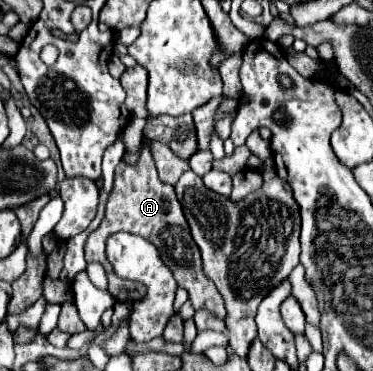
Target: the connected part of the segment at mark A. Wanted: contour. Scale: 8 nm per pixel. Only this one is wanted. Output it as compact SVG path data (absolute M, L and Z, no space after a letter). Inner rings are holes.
M143 139L141 157L135 167L129 167L123 163L117 165L113 191L109 193L109 199L105 203L105 217L103 217L101 225L95 231L91 231L91 235L85 241L87 263L97 261L105 267L107 281L109 281L109 293L113 295L113 299L117 303L135 303L135 301L143 299L143 295L145 295L145 285L141 285L137 281L129 281L129 279L119 279L105 255L107 237L111 237L113 233L119 233L119 231L127 231L127 229L133 235L149 239L157 247L159 255L163 255L163 261L167 263L167 267L171 267L177 285L189 293L189 301L193 303L193 307L197 311L207 309L211 313L215 313L217 317L225 319L227 311L223 305L223 297L219 295L217 287L207 279L207 275L203 275L201 253L191 237L191 229L189 229L189 223L181 211L181 203L177 201L173 185L159 181L155 161L151 155L151 143L147 139Z

